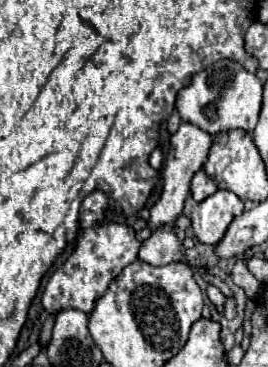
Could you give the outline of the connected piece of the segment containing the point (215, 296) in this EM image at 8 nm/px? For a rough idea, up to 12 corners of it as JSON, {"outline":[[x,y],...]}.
{"outline":[[207,286],[207,296],[223,314],[227,298],[215,288]]}

